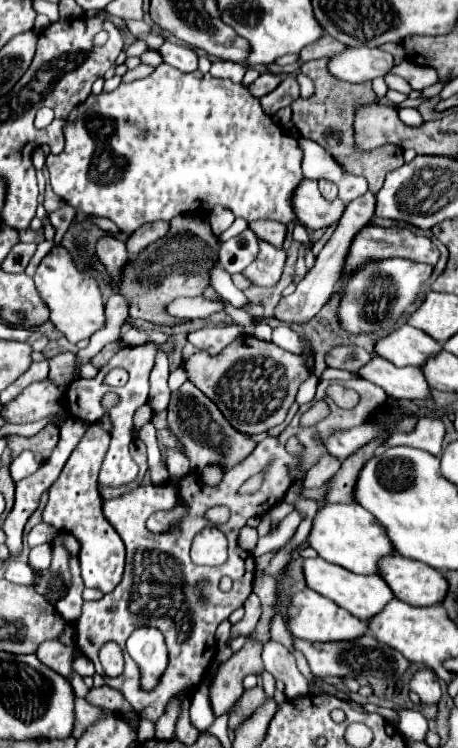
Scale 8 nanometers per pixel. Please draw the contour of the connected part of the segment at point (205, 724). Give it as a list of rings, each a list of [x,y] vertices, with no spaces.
[[[201,685],[193,693],[189,716],[191,716],[193,728],[197,728],[197,730],[205,730],[213,724],[215,716],[211,712],[211,704],[209,704],[209,685]]]

